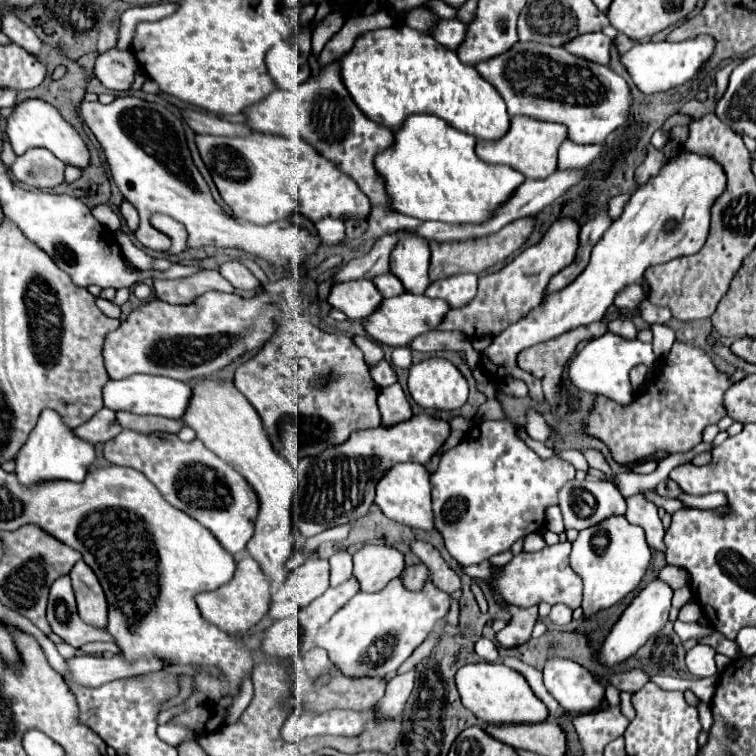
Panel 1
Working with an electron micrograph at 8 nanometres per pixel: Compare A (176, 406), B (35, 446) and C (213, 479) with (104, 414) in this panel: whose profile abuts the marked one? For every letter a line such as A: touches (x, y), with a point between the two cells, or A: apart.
A: touches (110, 407)
B: touches (83, 437)
C: touches (113, 437)

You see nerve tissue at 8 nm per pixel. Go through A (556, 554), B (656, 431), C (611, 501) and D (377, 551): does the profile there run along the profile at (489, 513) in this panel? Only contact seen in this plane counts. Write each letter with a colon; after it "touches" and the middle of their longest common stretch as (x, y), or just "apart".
A: touches (475, 564)
B: apart
C: touches (561, 487)
D: apart

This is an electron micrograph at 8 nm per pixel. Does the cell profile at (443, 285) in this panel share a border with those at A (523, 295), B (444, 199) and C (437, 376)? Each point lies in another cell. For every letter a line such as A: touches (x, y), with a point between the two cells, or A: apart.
A: touches (472, 298)
B: apart
C: apart

